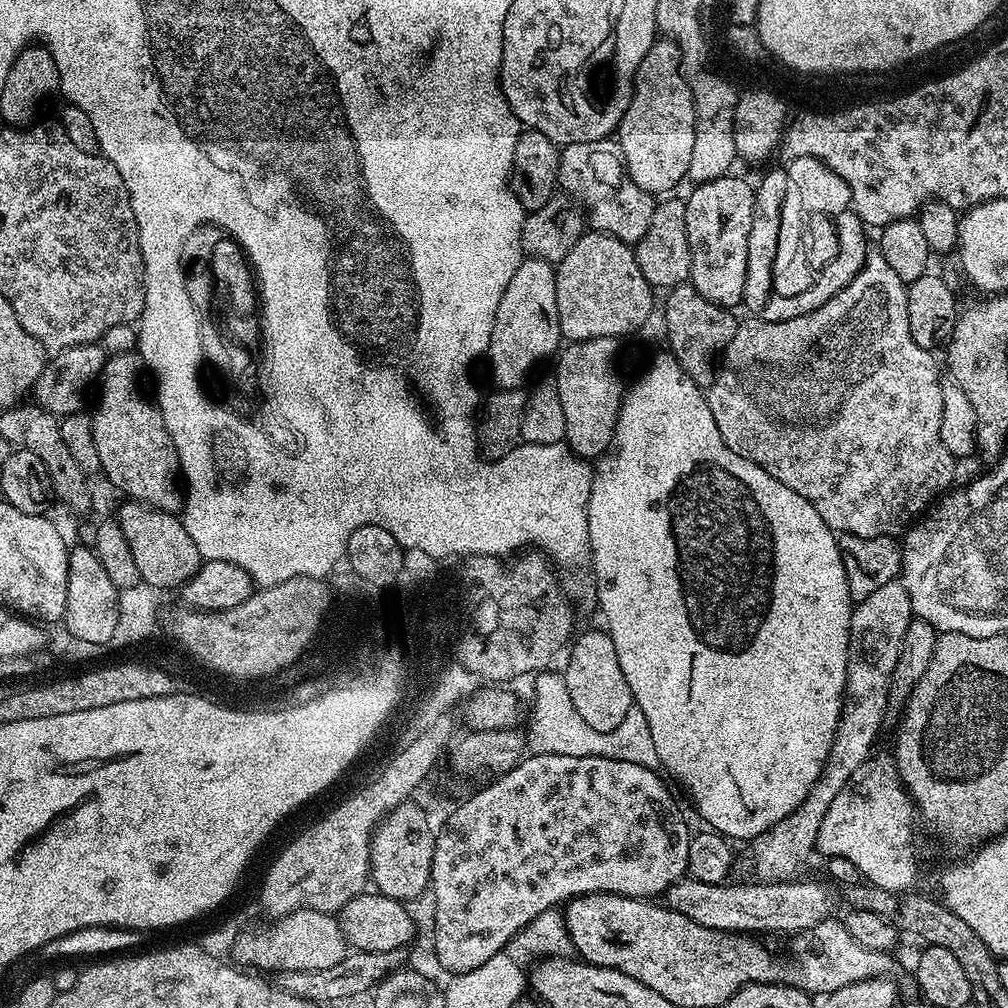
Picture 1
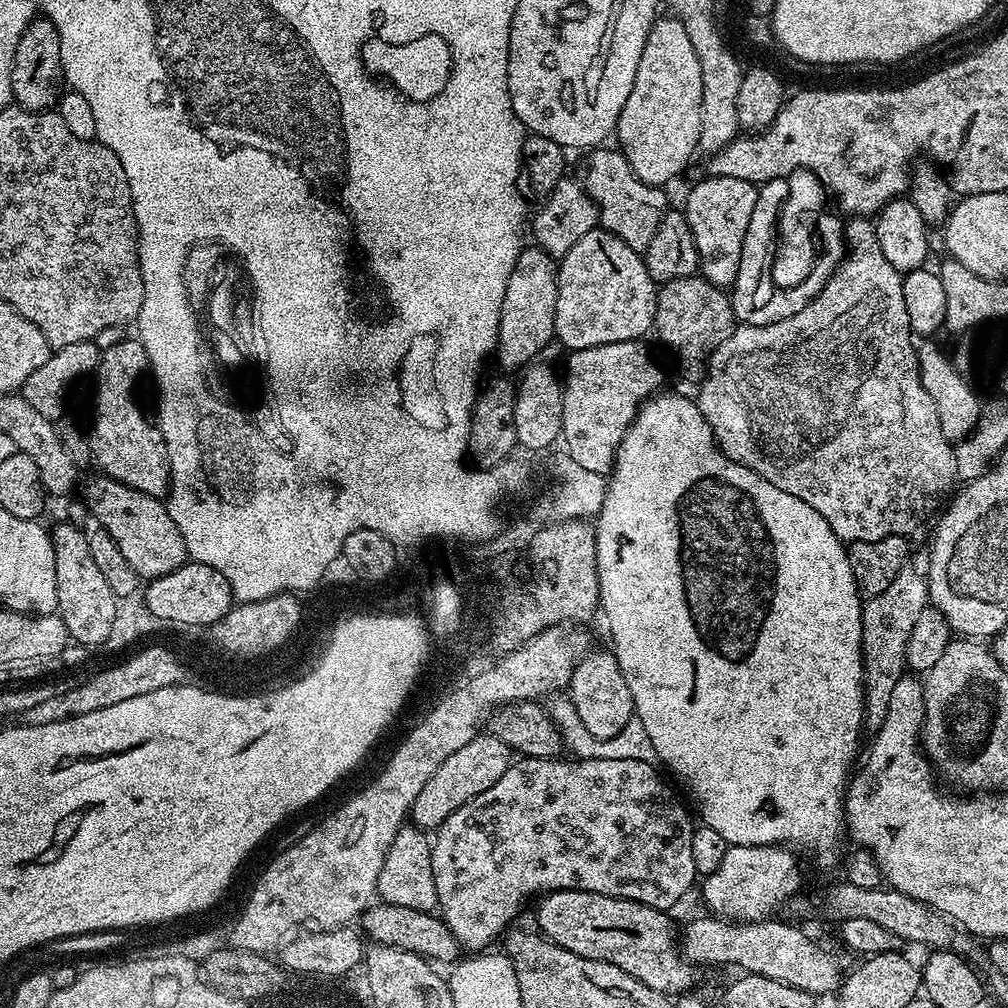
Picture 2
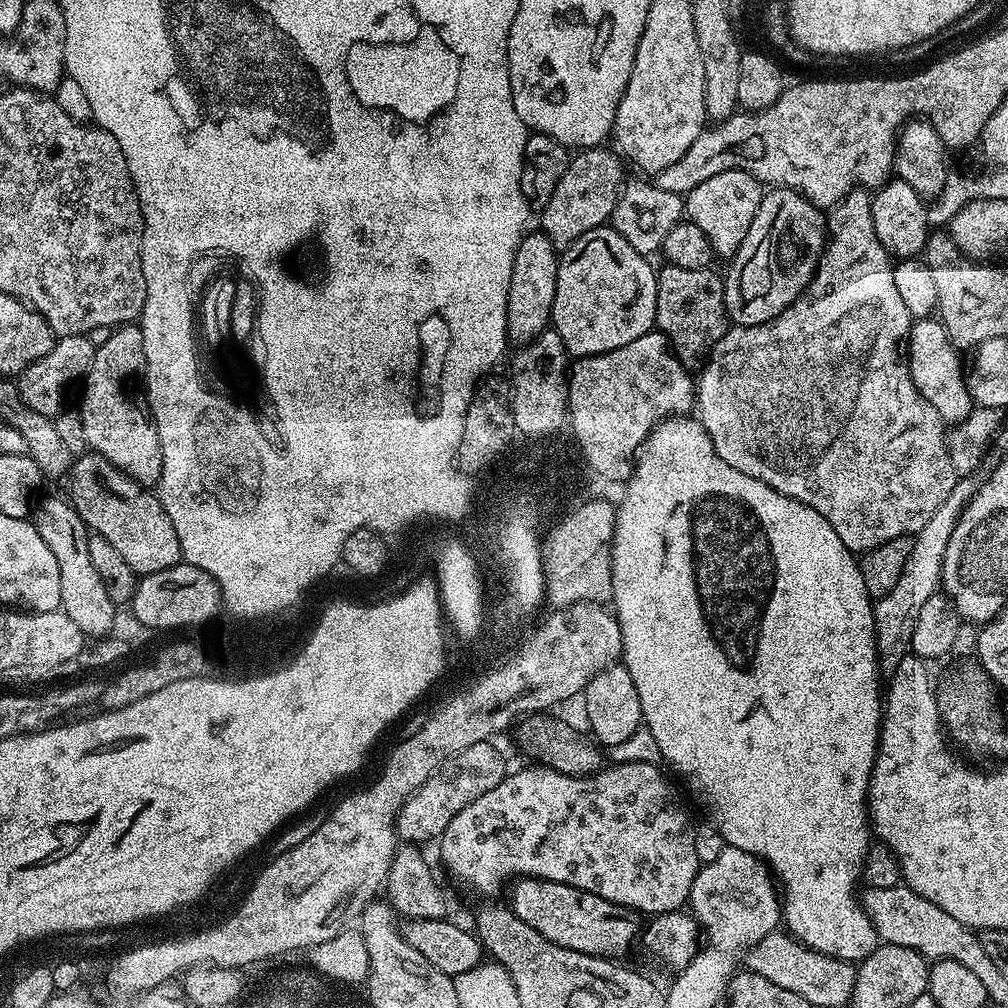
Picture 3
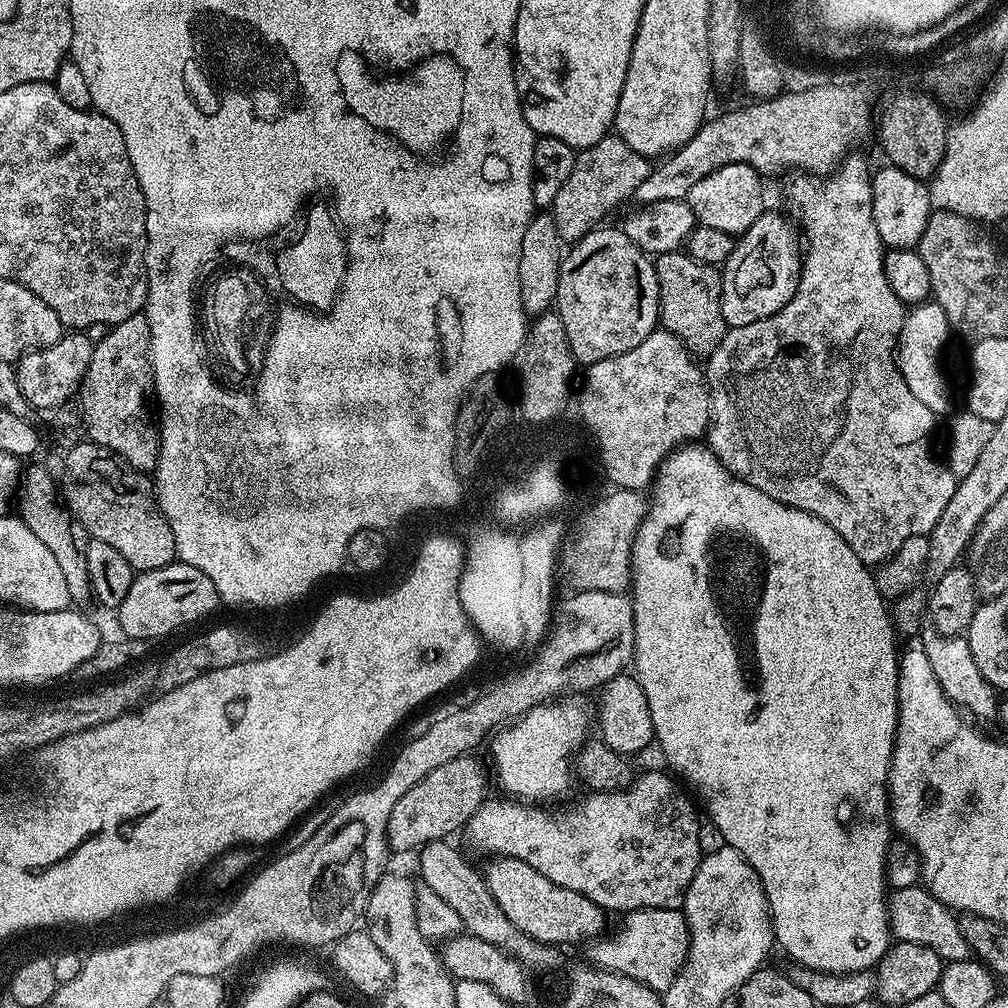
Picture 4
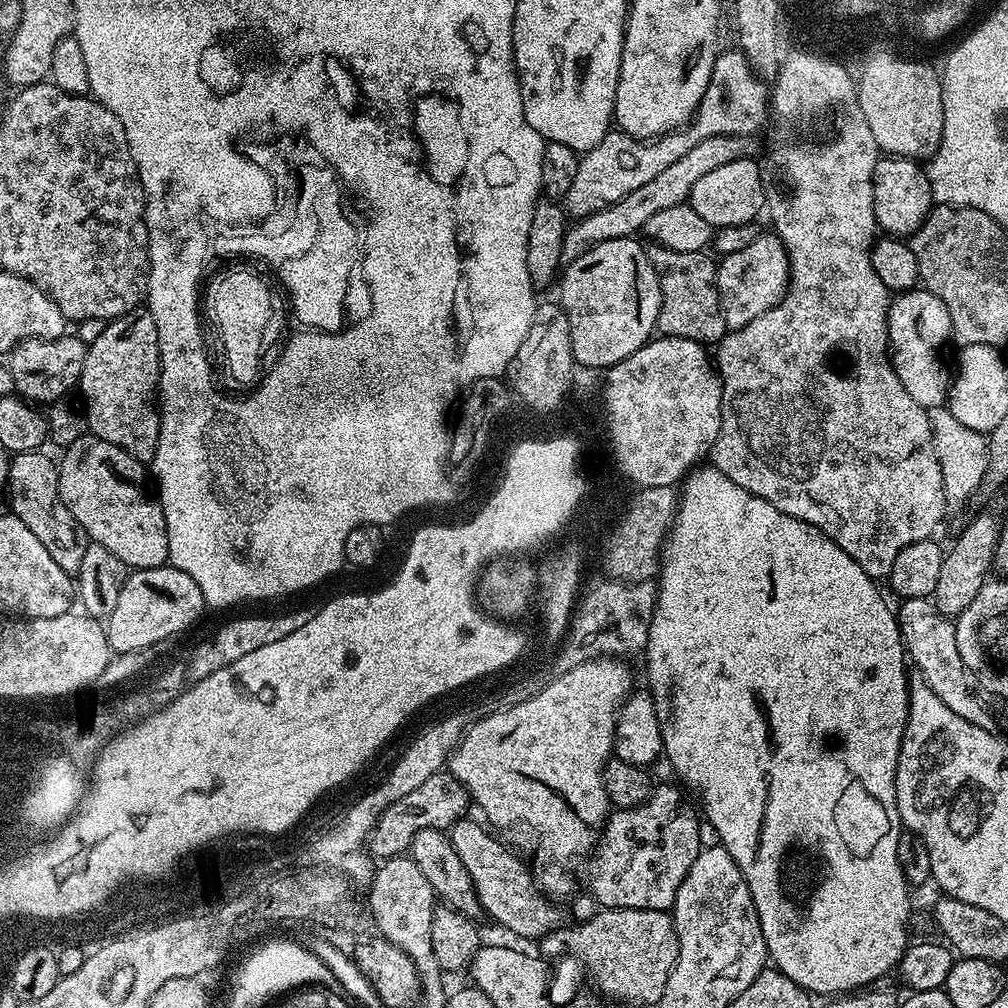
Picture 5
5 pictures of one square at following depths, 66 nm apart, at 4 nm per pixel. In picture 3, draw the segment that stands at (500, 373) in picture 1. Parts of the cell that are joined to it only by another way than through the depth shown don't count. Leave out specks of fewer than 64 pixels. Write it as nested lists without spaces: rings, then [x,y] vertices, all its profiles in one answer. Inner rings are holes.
[[[543,230],[529,231],[520,240],[514,254],[514,270],[508,295],[508,338],[513,345],[529,344],[535,336],[541,336],[549,327],[554,306],[554,286],[558,278],[557,245]]]

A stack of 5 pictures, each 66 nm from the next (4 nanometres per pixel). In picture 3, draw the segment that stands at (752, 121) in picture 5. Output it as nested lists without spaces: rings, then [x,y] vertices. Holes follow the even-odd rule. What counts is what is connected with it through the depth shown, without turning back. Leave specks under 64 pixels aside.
[[[604,146],[586,148],[569,159],[566,174],[562,174],[558,186],[554,186],[554,194],[550,194],[550,202],[546,202],[539,213],[539,227],[553,244],[567,246],[582,238],[582,234],[605,227],[611,221],[616,200],[626,180],[626,164],[615,151],[607,152],[606,149]]]

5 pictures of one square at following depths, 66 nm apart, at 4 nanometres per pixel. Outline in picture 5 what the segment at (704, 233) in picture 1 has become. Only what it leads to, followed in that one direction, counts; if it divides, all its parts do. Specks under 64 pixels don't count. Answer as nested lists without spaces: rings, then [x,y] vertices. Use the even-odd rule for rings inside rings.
[[[741,158],[726,162],[726,166],[718,166],[718,170],[710,170],[710,174],[694,182],[694,190],[690,190],[687,203],[716,230],[753,223],[756,215],[766,208],[766,185],[762,182],[760,164],[752,158]]]

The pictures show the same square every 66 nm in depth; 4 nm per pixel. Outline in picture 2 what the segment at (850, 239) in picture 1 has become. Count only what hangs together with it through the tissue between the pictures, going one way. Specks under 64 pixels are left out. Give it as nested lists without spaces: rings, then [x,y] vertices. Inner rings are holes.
[[[824,228],[824,237],[819,239],[819,243],[824,248],[824,257],[821,255],[814,260],[812,272],[797,285],[789,288],[777,287],[768,297],[764,297],[766,284],[763,279],[754,284],[748,284],[748,264],[744,264],[744,272],[738,272],[736,275],[734,291],[730,296],[737,321],[750,326],[770,326],[774,322],[782,322],[782,318],[791,318],[792,315],[798,314],[798,310],[802,310],[802,306],[809,304],[820,293],[822,286],[826,286],[826,282],[839,268],[841,260],[846,255],[844,228]]]

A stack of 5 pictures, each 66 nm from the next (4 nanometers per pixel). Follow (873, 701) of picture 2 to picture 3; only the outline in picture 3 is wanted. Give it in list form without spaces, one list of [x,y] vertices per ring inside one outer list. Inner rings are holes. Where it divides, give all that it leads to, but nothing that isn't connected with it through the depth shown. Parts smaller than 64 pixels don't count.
[[[972,478],[957,479],[954,490],[934,510],[934,518],[922,526],[920,532],[915,533],[912,542],[912,553],[906,562],[906,570],[902,570],[902,578],[898,580],[898,586],[890,590],[890,594],[879,597],[875,601],[872,613],[876,623],[876,652],[880,655],[880,667],[885,673],[892,673],[902,662],[904,656],[909,655],[912,646],[914,626],[918,626],[918,614],[922,611],[922,605],[926,598],[937,595],[941,587],[940,575],[942,574],[942,562],[946,558],[946,546],[950,546],[950,538],[956,529],[956,523],[964,513],[964,507],[976,494],[977,481]]]

